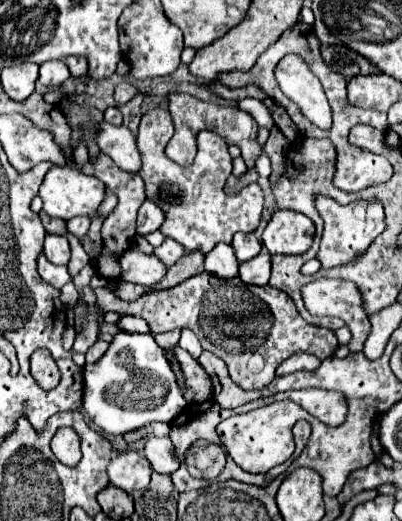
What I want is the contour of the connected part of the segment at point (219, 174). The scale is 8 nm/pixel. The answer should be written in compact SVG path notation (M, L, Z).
M156 107L142 115L138 149L142 151L144 165L140 177L146 183L146 197L166 213L160 231L166 237L172 237L174 241L182 243L188 251L198 249L204 253L208 253L220 241L230 243L232 235L238 231L242 233L256 231L256 227L260 225L262 203L264 203L262 189L258 187L258 183L250 183L236 197L224 193L224 183L232 169L232 159L226 141L212 131L200 131L196 135L198 153L194 163L190 167L180 167L164 151L170 137L172 137L172 119L166 109Z

